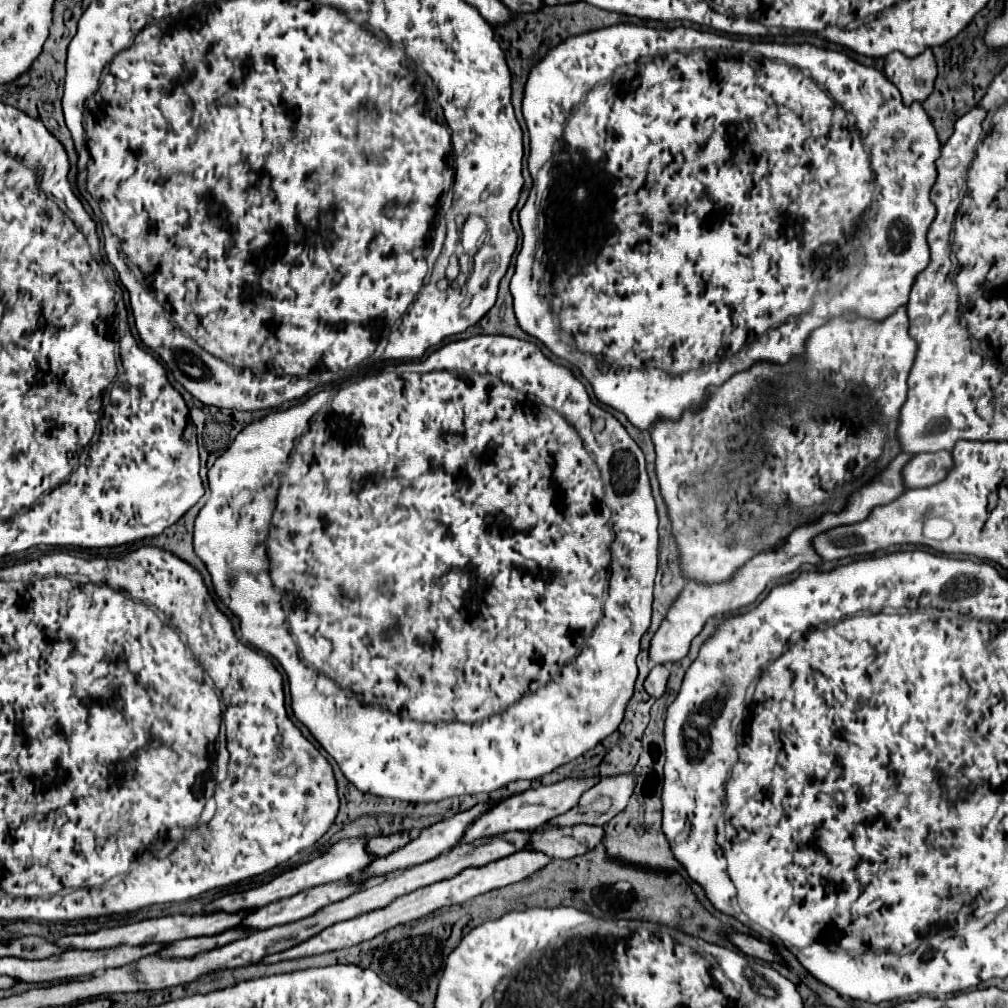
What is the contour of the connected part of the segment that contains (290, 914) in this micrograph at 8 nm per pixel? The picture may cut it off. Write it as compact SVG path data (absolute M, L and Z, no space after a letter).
M345 880L341 884L325 884L309 888L291 898L267 904L265 908L257 908L257 912L247 914L239 926L245 928L247 932L261 932L273 926L283 926L315 914L319 908L357 892L361 886L363 884L351 884Z

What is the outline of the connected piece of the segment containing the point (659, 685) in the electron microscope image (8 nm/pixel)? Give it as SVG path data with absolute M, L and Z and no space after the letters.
M653 666L649 676L647 676L647 680L645 680L645 690L649 692L649 696L659 698L665 692L667 678L669 678L667 666Z

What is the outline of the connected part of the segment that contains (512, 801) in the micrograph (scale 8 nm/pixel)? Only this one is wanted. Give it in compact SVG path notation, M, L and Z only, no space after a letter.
M597 778L595 780L563 780L563 782L557 782L557 784L551 784L551 786L539 786L537 790L527 790L519 796L511 796L511 798L491 806L477 820L473 820L457 846L471 844L479 838L499 836L499 834L505 834L505 832L533 832L533 830L541 828L549 818L555 818L555 816L571 810L579 802L581 794L597 782L599 782Z

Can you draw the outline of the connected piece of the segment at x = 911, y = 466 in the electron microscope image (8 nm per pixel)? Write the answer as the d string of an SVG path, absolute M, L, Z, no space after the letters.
M941 450L941 452L925 452L913 456L901 470L901 480L905 488L925 488L931 484L937 484L939 480L945 478L949 468L953 466L951 454Z

